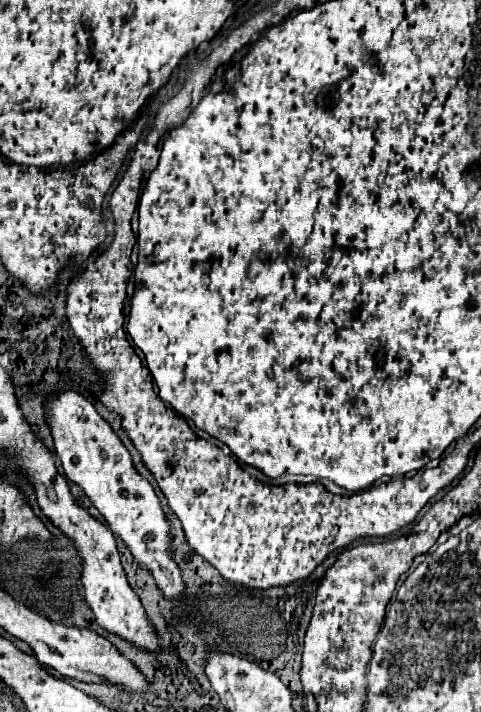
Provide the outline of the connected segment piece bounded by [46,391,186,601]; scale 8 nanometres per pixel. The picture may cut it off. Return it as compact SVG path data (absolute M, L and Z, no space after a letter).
M66 391L52 399L46 417L52 427L54 449L62 461L66 477L84 489L94 507L104 515L110 531L118 535L134 559L150 571L162 595L170 601L182 597L186 583L178 563L174 561L170 523L152 485L134 469L128 449L118 439L110 423L76 391Z

